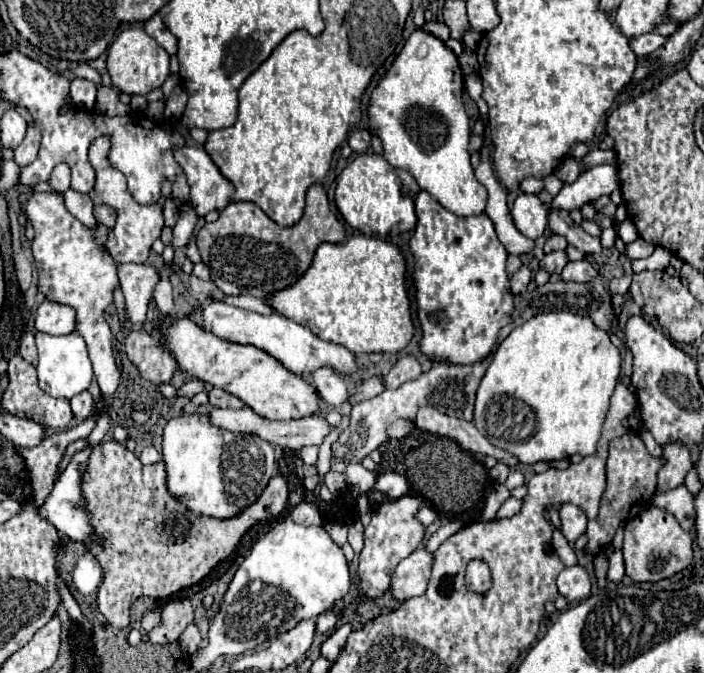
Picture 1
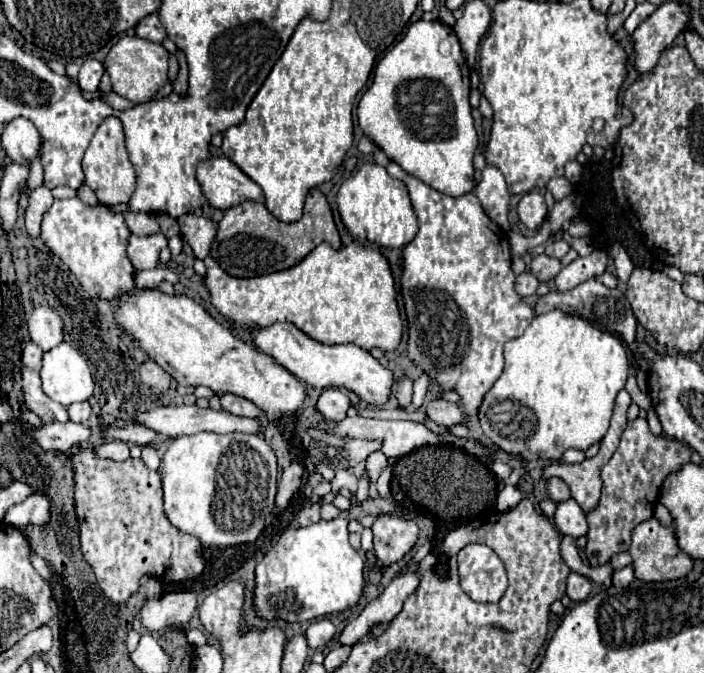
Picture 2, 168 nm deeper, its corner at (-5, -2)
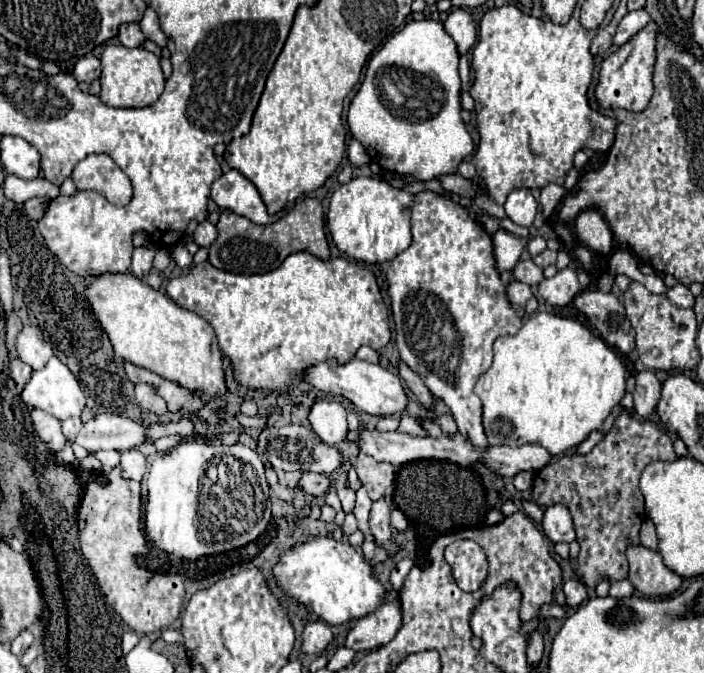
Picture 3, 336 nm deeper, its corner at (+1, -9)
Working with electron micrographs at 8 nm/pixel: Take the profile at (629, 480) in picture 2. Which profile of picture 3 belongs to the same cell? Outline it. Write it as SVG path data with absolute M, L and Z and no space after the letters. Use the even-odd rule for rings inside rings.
M622 412L620 416L616 416L614 426L606 434L606 438L602 442L598 442L590 454L586 454L586 456L580 456L580 454L558 456L558 460L554 464L548 464L534 474L532 498L536 500L536 504L538 506L552 506L552 504L560 502L560 504L566 504L570 514L572 514L574 528L576 528L576 540L580 544L578 576L588 586L590 598L594 596L594 588L600 582L600 578L608 576L612 582L616 582L616 580L624 580L628 576L628 560L624 556L624 550L630 544L640 542L640 536L638 536L640 524L646 520L644 496L640 492L638 482L640 482L644 468L652 460L676 460L672 438L664 430L660 430L656 424L642 422L642 420L638 420L638 416L628 416Z

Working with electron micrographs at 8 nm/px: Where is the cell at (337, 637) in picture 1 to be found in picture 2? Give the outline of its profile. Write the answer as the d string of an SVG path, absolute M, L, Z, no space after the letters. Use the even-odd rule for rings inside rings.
M412 565L402 575L394 577L392 583L378 595L374 601L366 603L362 613L346 625L340 635L340 643L356 645L362 637L370 633L370 629L378 623L390 623L400 611L404 599L418 587L418 565Z

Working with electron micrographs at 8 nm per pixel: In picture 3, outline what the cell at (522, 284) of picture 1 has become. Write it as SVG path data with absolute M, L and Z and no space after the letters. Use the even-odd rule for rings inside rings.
M512 280L506 290L508 290L508 300L512 306L524 306L532 298L530 286L524 282L518 282L518 280Z

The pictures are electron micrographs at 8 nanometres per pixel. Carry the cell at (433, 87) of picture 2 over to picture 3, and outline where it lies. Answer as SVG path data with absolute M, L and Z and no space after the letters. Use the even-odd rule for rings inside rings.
M422 20L408 22L396 36L392 36L370 62L364 82L350 102L348 128L352 136L366 148L368 156L380 168L396 174L414 176L416 180L434 180L444 174L456 174L460 162L470 156L475 148L464 122L460 108L460 76L458 76L458 50L442 22Z

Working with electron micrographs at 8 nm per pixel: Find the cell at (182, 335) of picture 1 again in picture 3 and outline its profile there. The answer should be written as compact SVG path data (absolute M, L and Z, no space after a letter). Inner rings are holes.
M134 274L96 276L86 294L118 358L142 366L192 392L210 396L224 396L228 392L224 374L226 360L214 328L204 318L178 306L164 292L150 288Z

